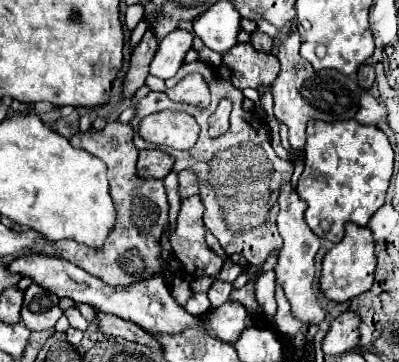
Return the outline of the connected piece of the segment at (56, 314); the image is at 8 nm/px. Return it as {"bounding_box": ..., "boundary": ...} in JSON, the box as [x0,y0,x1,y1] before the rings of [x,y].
{"bounding_box":[22,283,62,331],"boundary":[[[32,283],[24,291],[22,303],[22,323],[30,331],[46,331],[56,325],[62,317],[62,309],[58,307],[58,297],[50,291],[44,291],[40,285]]]}

